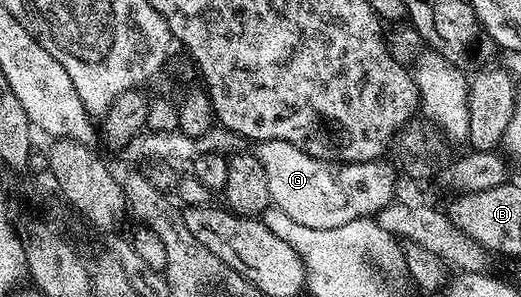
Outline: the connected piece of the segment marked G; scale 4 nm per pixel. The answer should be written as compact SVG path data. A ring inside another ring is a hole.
M262 140L256 144L253 154L261 161L265 169L266 185L269 186L270 202L285 211L296 223L311 229L340 228L357 218L376 216L382 207L392 202L395 191L396 168L387 164L386 158L355 163L330 162L327 159L315 158L311 154L297 149L291 142Z

